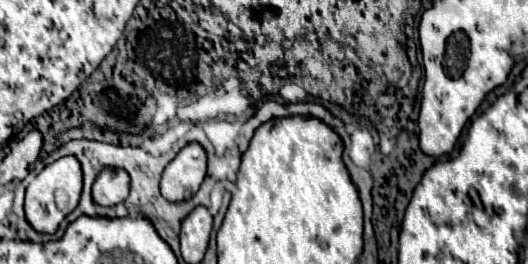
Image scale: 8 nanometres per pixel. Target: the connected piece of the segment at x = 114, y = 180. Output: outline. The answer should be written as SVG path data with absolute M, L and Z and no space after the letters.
M104 167L94 185L92 185L92 199L98 205L116 205L128 197L130 177L122 169Z

